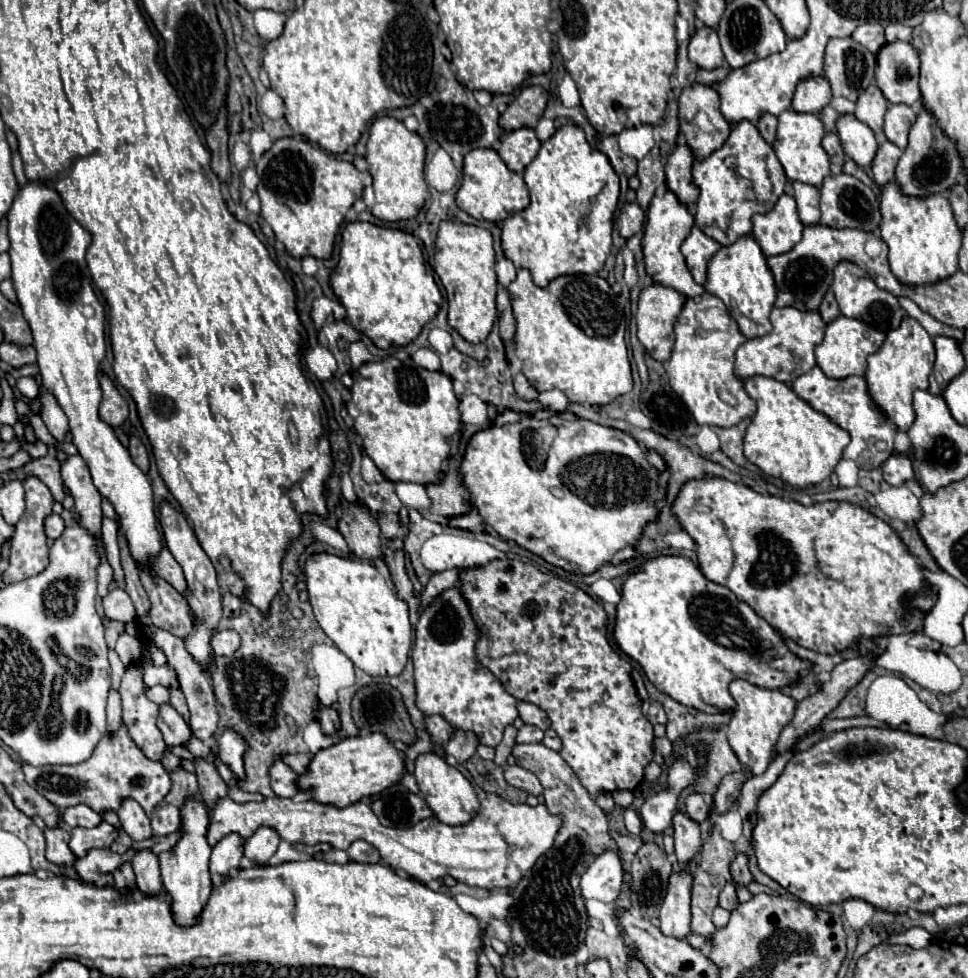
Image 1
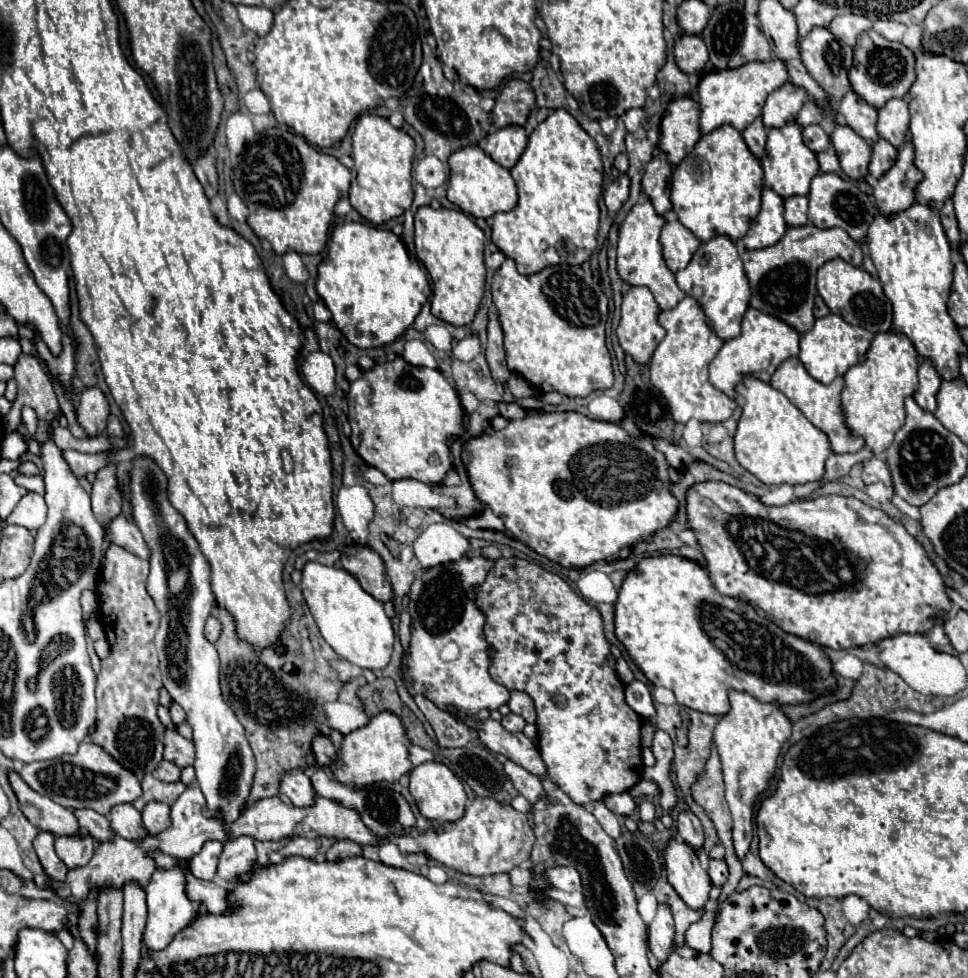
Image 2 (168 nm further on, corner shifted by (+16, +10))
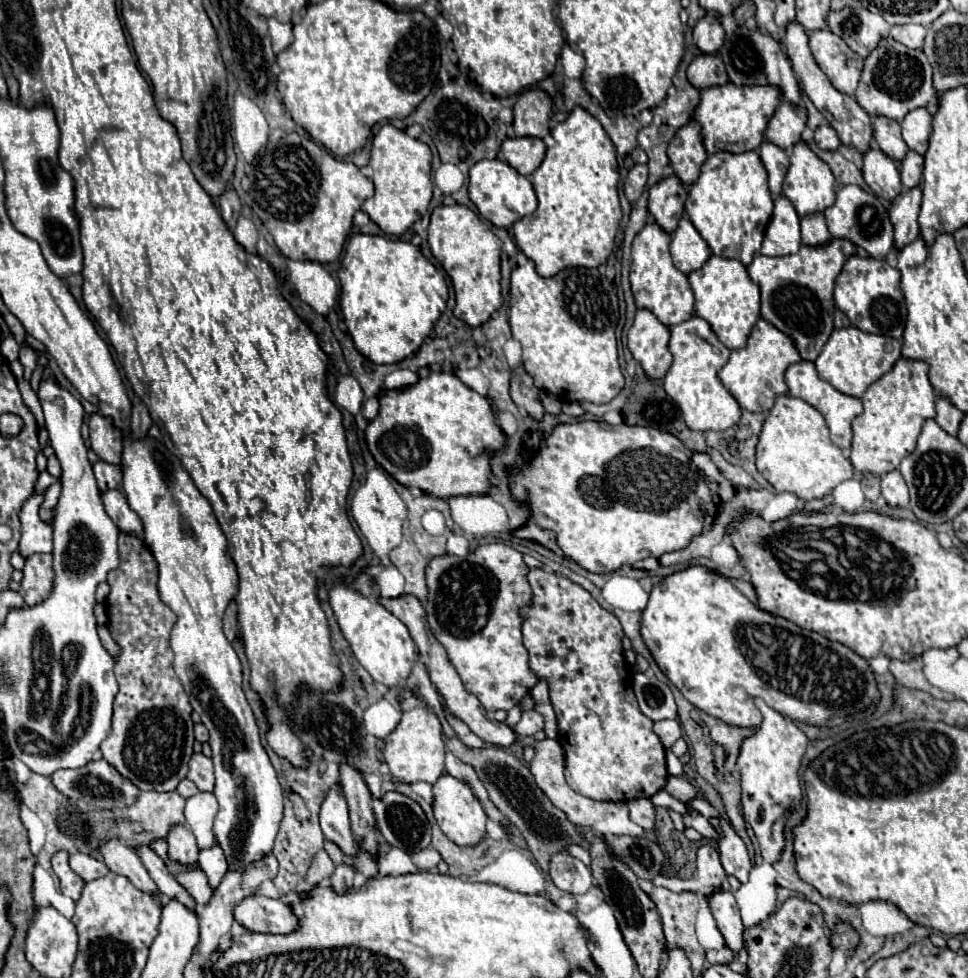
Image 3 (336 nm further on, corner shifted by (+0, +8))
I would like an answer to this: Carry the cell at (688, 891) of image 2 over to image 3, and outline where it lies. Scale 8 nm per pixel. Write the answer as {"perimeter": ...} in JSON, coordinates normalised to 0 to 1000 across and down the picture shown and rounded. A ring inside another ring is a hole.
{"perimeter":[[[744,910],[744,912],[736,914],[736,918],[731,918],[731,926],[733,926],[733,933],[736,933],[748,961],[750,961],[750,967],[756,973],[767,973],[771,969],[769,945],[764,941],[764,930],[760,926],[756,912]]]}

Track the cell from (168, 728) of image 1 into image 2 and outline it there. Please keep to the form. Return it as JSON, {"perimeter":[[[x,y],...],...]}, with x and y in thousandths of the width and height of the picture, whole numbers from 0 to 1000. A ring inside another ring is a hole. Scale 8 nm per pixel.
{"perimeter":[[[182,744],[169,746],[169,775],[180,779],[184,785],[196,783],[200,779],[200,761],[184,751]]]}

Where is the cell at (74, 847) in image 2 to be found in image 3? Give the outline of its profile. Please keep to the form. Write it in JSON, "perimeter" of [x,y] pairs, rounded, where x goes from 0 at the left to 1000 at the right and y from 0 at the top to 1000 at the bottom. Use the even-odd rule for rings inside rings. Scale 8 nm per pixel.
{"perimeter":[[[74,873],[72,875],[72,888],[87,900],[87,902],[95,902],[99,898],[105,898],[107,894],[112,894],[112,885],[91,873]]]}

